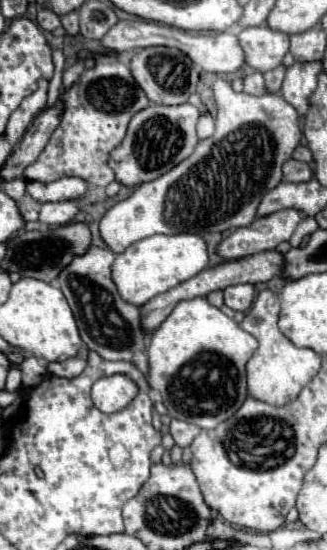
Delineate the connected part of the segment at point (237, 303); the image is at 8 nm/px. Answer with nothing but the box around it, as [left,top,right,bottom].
[224,284,254,312]

